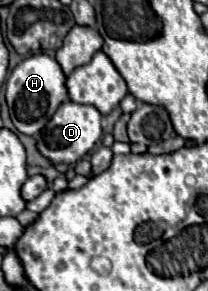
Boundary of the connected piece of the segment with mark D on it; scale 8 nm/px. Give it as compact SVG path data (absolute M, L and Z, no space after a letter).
M64 101L36 139L36 147L38 147L40 155L46 157L52 165L74 165L88 151L92 151L96 141L102 137L100 119L102 119L102 115L96 107Z

